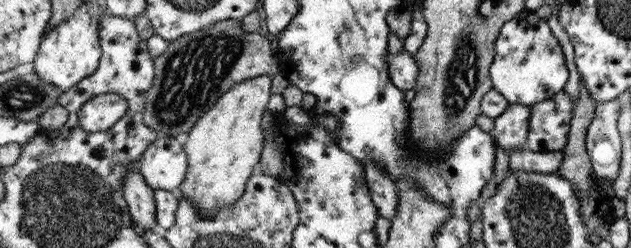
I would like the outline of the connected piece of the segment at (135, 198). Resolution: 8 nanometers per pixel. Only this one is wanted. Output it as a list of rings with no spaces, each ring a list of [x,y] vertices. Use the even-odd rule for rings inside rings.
[[[135,167],[127,175],[126,199],[132,208],[132,216],[136,228],[154,229],[157,227],[157,201],[154,199],[154,189],[145,182],[145,176]]]

